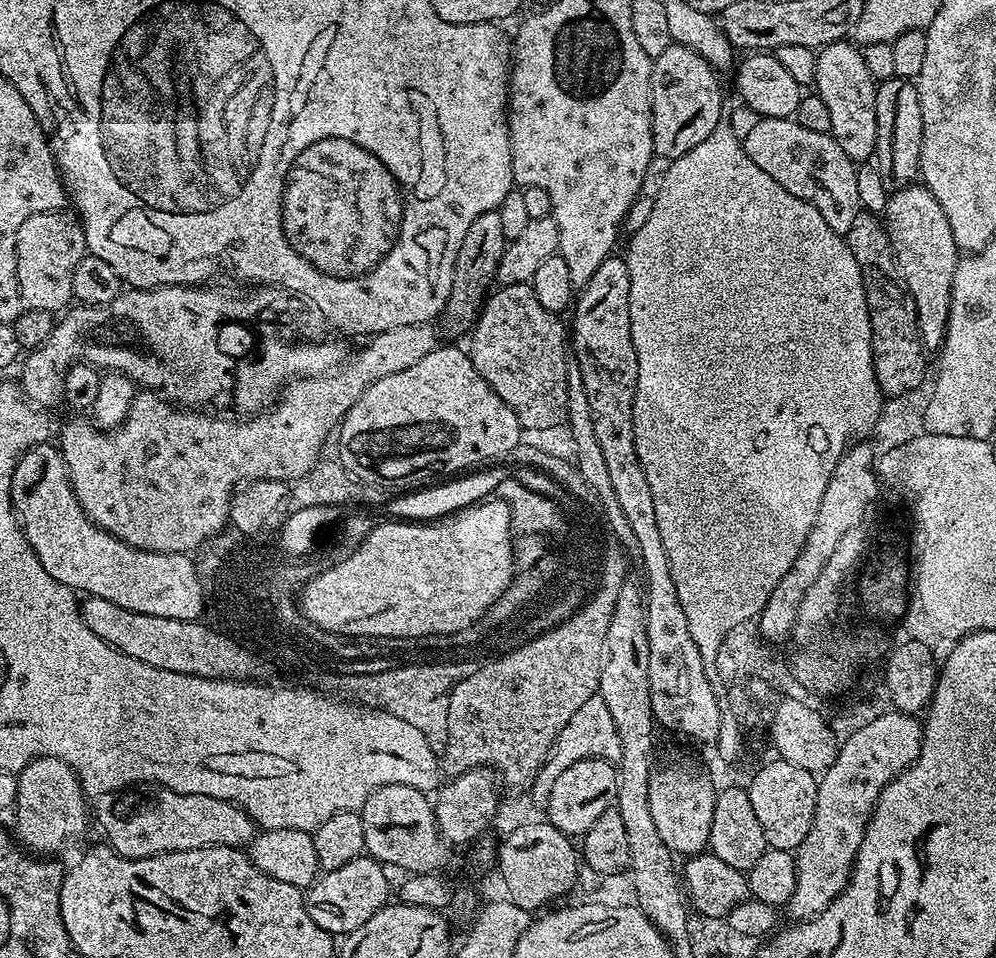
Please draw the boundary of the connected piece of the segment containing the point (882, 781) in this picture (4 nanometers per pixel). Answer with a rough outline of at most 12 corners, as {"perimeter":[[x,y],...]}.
{"perimeter":[[887,711],[843,737],[794,853],[793,921],[842,894],[921,721]]}

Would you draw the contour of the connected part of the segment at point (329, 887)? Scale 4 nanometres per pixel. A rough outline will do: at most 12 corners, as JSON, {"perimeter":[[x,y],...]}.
{"perimeter":[[362,854],[304,892],[314,926],[343,938],[389,903],[385,865]]}

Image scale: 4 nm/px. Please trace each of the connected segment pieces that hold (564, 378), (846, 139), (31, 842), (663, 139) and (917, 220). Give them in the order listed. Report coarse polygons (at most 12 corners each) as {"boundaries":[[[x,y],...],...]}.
{"boundaries":[[[531,283],[485,299],[466,348],[521,429],[568,419],[565,321]],[[847,39],[817,51],[814,92],[854,162],[876,154],[876,86]],[[37,756],[18,774],[14,835],[60,848],[90,824],[76,771]],[[673,43],[652,62],[652,151],[721,124],[718,72]],[[923,183],[882,213],[920,341],[939,350],[958,249]]]}

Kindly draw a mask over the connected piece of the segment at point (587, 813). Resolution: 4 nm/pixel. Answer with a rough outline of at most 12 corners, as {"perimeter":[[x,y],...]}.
{"perimeter":[[574,762],[546,801],[547,823],[583,837],[613,807],[618,768]]}

